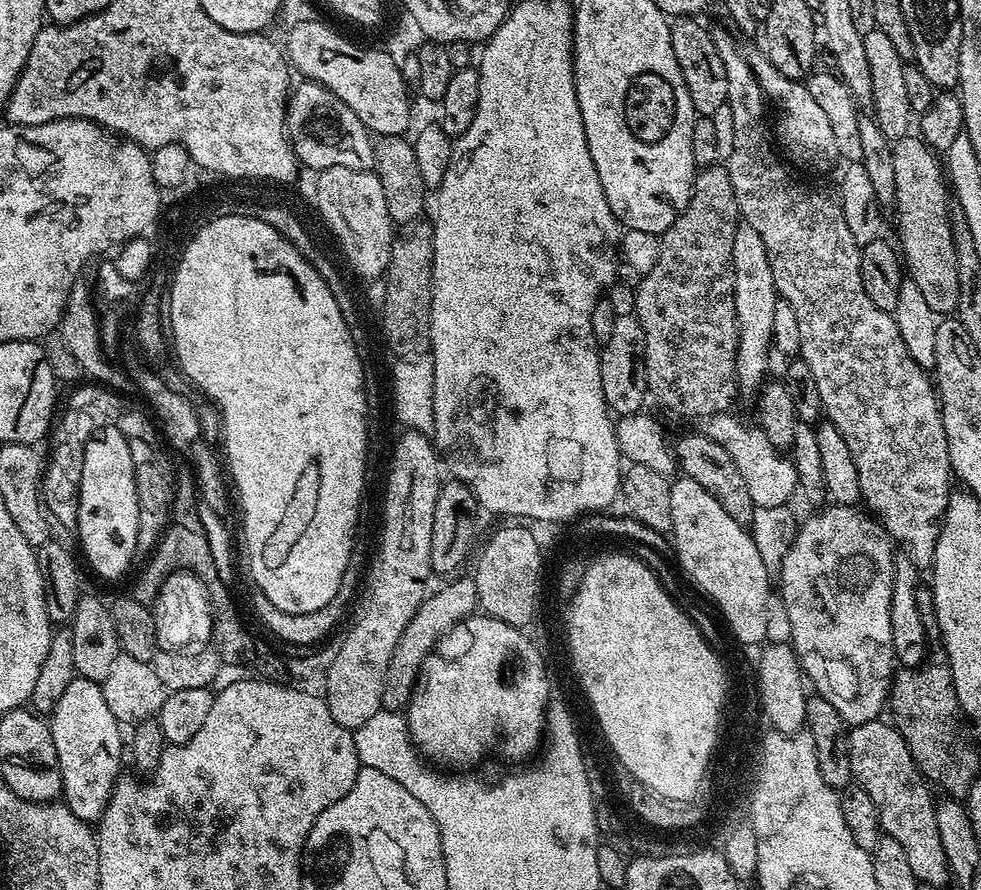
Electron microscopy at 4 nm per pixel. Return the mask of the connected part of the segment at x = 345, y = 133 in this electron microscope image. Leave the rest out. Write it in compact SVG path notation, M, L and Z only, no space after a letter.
M304 80L291 89L286 105L286 131L292 143L292 152L301 165L309 164L315 170L346 166L346 170L369 171L375 165L373 133L326 86L315 80Z

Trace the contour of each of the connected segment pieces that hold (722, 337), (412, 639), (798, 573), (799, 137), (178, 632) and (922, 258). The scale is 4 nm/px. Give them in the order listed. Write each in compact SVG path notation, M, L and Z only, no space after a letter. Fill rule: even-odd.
M723 163L711 164L709 168L697 171L696 178L692 182L692 196L684 207L680 217L660 236L660 249L658 250L658 262L654 270L643 273L639 284L636 285L636 311L634 315L642 326L642 334L646 334L646 350L644 351L644 365L646 366L646 378L648 379L649 393L664 408L677 412L680 416L719 416L727 413L732 404L732 399L738 393L738 381L736 379L736 351L738 350L738 318L734 310L734 274L732 273L732 255L734 254L734 234L736 227L742 222L740 207L734 198L734 186L730 182L730 174Z
M471 575L463 576L441 583L444 585L433 596L432 593L425 595L414 618L410 618L410 626L406 626L402 638L398 638L398 646L394 646L394 655L390 657L390 670L386 670L386 686L382 686L382 705L387 711L407 709L408 699L412 697L412 689L416 687L424 660L455 624L467 621L477 611L476 581Z
M833 504L821 507L808 521L801 523L796 531L792 545L789 547L783 562L778 571L780 578L780 600L784 603L784 616L788 619L788 632L792 648L796 651L796 656L800 660L800 668L804 671L807 683L812 684L815 695L821 696L838 714L844 719L845 725L855 726L865 724L877 719L881 715L880 711L885 711L888 697L892 691L892 678L894 669L897 667L896 655L894 654L894 642L890 638L890 594L892 593L892 579L894 578L894 541L888 535L888 531L880 525L875 516L869 514L863 507L850 504Z
M756 50L756 53L751 53L748 61L754 70L754 78L758 78L758 86L764 91L771 107L773 104L780 111L780 117L777 120L775 117L774 120L774 136L778 144L780 139L779 147L784 147L800 164L813 164L816 168L824 168L827 164L837 163L838 145L834 139L834 129L818 102L814 102L807 83L778 74L778 70L774 70L774 66L764 57L763 51Z
M179 568L162 582L156 603L151 605L156 623L156 647L161 652L191 652L212 644L214 609L208 587L192 572Z
M909 134L895 141L892 146L894 154L894 194L896 195L896 232L900 235L899 251L902 253L902 264L906 269L907 279L918 286L930 310L937 314L955 313L958 306L958 260L954 254L952 227L948 217L950 185L946 174L933 152L919 135Z

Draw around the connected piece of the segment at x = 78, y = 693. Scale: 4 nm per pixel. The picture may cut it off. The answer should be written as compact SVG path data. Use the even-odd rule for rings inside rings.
M72 680L50 713L50 727L60 763L63 803L78 818L99 821L122 774L120 759L126 756L126 740L120 737L122 725L110 714L103 687L94 680Z

